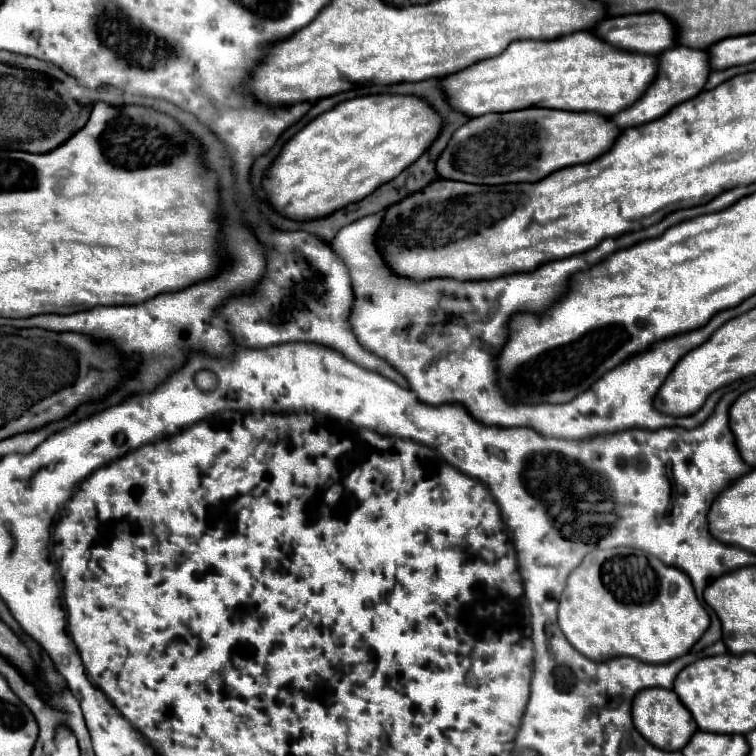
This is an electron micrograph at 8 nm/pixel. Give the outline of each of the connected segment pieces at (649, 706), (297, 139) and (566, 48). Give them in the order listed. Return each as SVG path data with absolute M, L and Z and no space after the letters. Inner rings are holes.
M643 689L633 699L633 723L635 729L655 747L665 751L679 751L687 745L689 737L697 731L697 723L691 713L681 705L679 697L671 689Z
M393 93L355 97L335 105L331 111L319 115L291 137L267 171L263 187L269 195L269 203L285 217L297 221L325 217L353 201L361 201L373 193L377 185L393 181L401 169L407 169L413 161L417 161L417 157L421 157L421 153L425 153L425 149L429 149L429 145L433 145L433 137L437 137L437 133L441 133L441 115L423 97Z
M579 31L553 41L513 41L501 55L453 73L441 85L449 105L471 117L527 107L601 111L611 117L643 97L657 77L655 59L657 55L617 49L593 31Z

